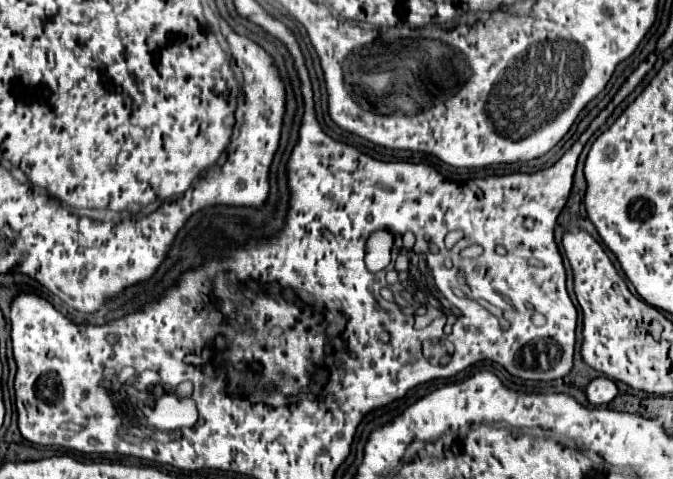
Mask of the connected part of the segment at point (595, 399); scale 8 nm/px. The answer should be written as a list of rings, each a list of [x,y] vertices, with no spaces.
[[[606,376],[594,378],[594,380],[588,384],[588,388],[586,388],[588,402],[594,404],[594,406],[608,404],[616,394],[618,394],[618,386],[614,384],[614,380],[610,380],[610,378],[606,378]]]

